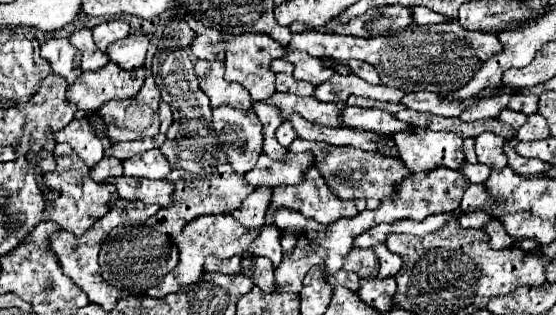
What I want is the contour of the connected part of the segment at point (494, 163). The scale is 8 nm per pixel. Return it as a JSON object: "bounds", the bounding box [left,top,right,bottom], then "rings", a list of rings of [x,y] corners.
{"bounds":[476,135,506,171],"rings":[[[480,135],[476,139],[476,155],[480,163],[486,163],[492,167],[492,171],[500,171],[506,165],[506,155],[502,151],[504,139],[496,139],[496,135]]]}

